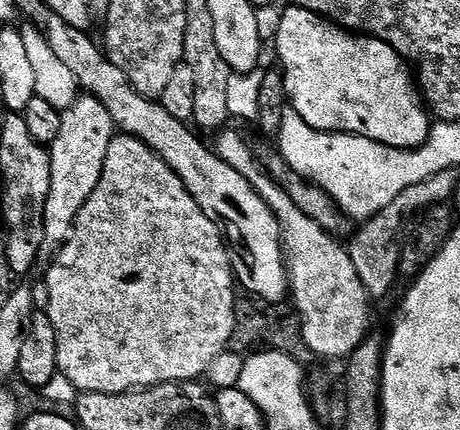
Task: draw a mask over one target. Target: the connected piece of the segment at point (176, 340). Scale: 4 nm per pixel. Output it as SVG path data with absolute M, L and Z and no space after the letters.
M116 134L112 138L109 154L105 154L101 182L97 182L97 190L89 194L81 214L77 214L71 237L54 253L52 260L55 261L45 276L45 282L49 286L49 306L45 311L57 334L59 371L62 376L69 378L69 382L73 382L73 386L79 392L119 396L122 392L152 388L158 384L175 384L178 380L195 382L208 375L211 363L227 348L237 319L237 281L234 272L231 271L231 254L227 251L227 243L223 241L216 224L205 218L205 210L197 206L193 194L189 194L181 178L177 178L177 174L173 174L166 162L157 154L153 154L149 146L145 146L145 142L122 134Z

